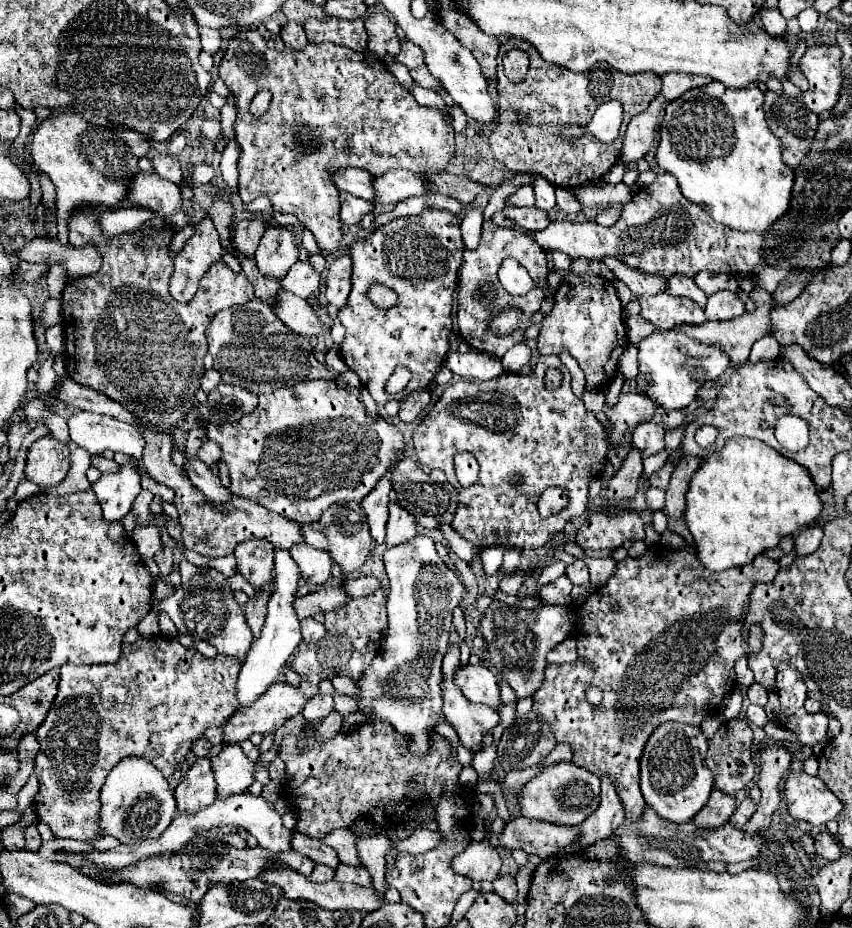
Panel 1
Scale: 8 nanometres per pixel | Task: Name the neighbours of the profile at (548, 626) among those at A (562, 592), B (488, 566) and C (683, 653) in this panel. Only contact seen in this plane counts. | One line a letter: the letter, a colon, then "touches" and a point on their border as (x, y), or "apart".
A: touches (559, 605)
B: apart
C: touches (574, 620)

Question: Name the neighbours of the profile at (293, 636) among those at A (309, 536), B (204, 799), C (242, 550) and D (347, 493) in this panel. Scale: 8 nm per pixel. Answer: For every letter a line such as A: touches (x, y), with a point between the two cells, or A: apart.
A: apart
B: apart
C: touches (273, 565)
D: apart

